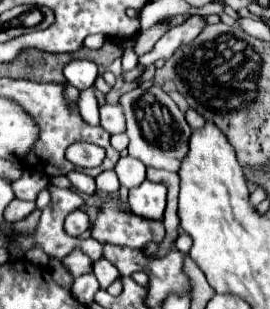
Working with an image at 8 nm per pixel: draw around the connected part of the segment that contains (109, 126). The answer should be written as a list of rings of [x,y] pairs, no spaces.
[[[120,105],[100,107],[100,121],[102,121],[102,127],[112,135],[126,131],[126,119],[124,119],[124,111]]]

